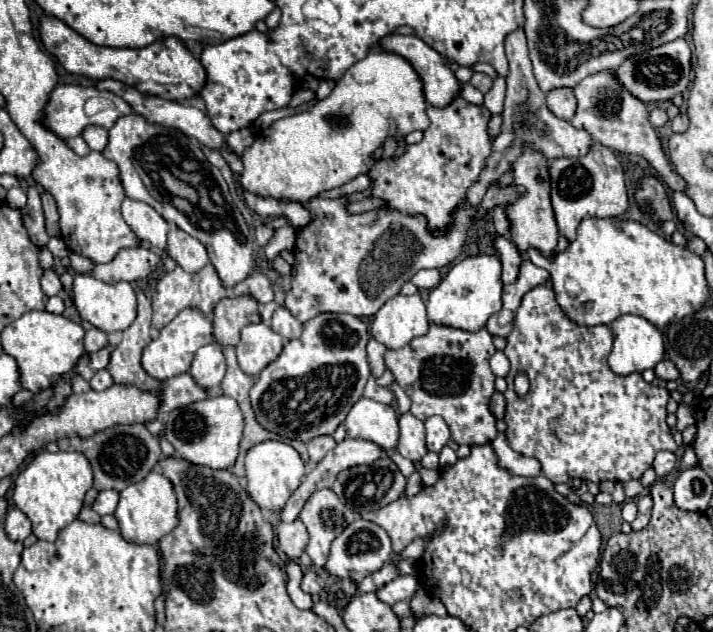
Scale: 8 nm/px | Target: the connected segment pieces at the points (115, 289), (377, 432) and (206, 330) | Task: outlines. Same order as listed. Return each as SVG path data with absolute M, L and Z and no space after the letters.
M76 275L72 283L72 293L74 293L74 307L80 313L80 319L92 323L104 333L112 331L124 331L126 327L132 325L132 319L136 319L136 293L130 283L118 281L118 283L104 283L94 279L92 275Z
M358 399L344 419L346 433L354 439L366 439L390 451L398 443L398 415L390 405L372 399Z
M188 307L184 311L180 311L162 331L160 331L160 337L154 339L150 345L144 347L144 353L142 353L142 367L148 375L152 375L154 379L158 381L166 381L170 377L176 377L176 375L182 375L190 369L192 365L192 359L194 359L194 353L212 343L212 323L206 319L204 313L200 313L196 307Z

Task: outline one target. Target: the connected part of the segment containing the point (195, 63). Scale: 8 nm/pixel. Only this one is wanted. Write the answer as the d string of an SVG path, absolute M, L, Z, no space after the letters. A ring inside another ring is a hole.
M56 17L40 19L40 39L48 53L52 53L62 67L72 75L82 75L94 81L116 79L124 85L138 89L144 95L156 95L168 101L184 101L200 95L206 83L206 69L200 59L184 45L178 37L166 37L142 49L114 49L100 47L84 39L80 33L70 29L64 21Z

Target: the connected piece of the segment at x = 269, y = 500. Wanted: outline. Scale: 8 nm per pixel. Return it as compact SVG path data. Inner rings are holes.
M268 441L252 447L246 455L246 489L250 497L266 511L278 513L284 509L288 497L298 489L304 479L304 461L298 451L280 441Z

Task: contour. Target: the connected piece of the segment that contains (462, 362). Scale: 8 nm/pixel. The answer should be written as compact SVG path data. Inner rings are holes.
M430 325L430 331L422 337L412 339L406 347L396 349L396 351L386 351L386 365L394 373L396 383L406 391L406 395L412 399L412 413L424 421L432 415L440 415L448 429L452 441L458 445L482 445L490 443L496 439L496 417L490 411L490 397L494 395L494 373L490 371L490 357L494 355L494 345L492 345L492 335L486 329L480 329L478 333L466 333L460 329L452 327L442 327L442 325Z

